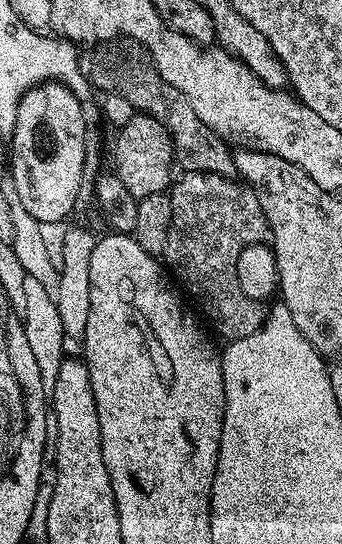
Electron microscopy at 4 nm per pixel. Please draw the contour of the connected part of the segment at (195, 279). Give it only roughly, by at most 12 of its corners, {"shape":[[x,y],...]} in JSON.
{"shape":[[219,174],[171,185],[163,254],[223,341],[265,305],[237,262],[267,243],[255,192]]}

